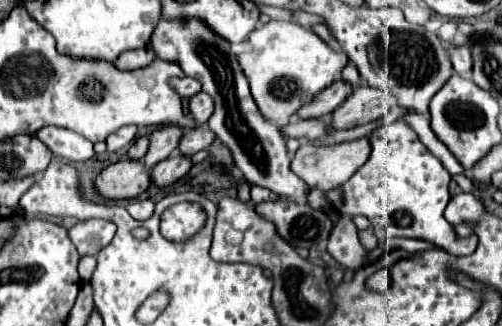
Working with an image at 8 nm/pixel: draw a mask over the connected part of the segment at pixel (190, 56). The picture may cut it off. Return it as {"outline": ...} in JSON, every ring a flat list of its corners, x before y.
{"outline":[[199,18,161,20,151,36,151,48,155,50,157,58,177,62,187,76,197,78,203,84,203,92,209,92,209,96,215,100,215,112,207,126,229,148,235,166,243,172,243,178,249,184,263,186,275,194,309,194,309,186,289,168,291,158,287,138,279,126,263,120,259,114,241,64,225,38,217,36]]}

